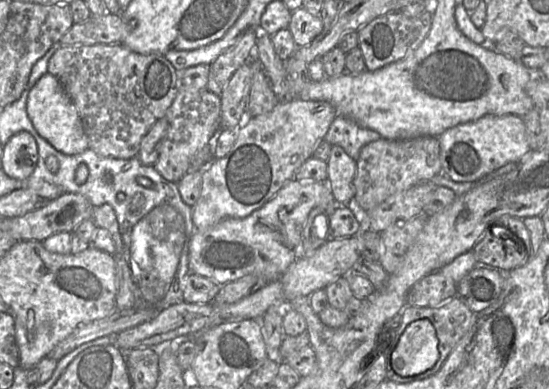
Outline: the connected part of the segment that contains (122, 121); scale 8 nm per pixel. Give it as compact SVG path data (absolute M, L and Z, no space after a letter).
M95 44L95 45L60 45L48 63L48 72L55 76L63 85L74 102L84 131L89 140L89 148L97 154L105 157L129 159L138 155L143 137L148 133L154 123L164 117L167 109L172 105L177 95L178 71L162 54L140 54L136 53L123 44Z

